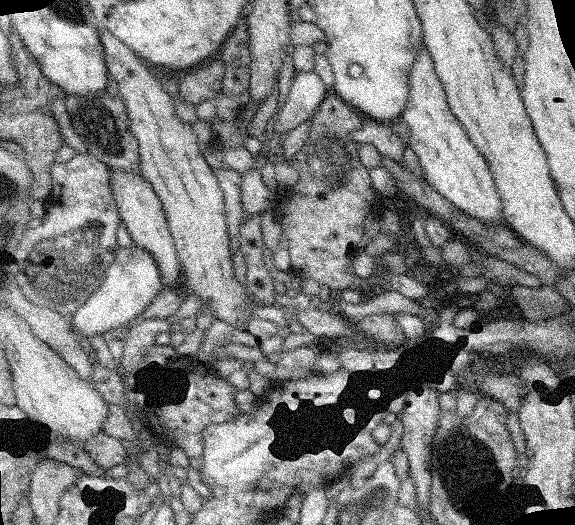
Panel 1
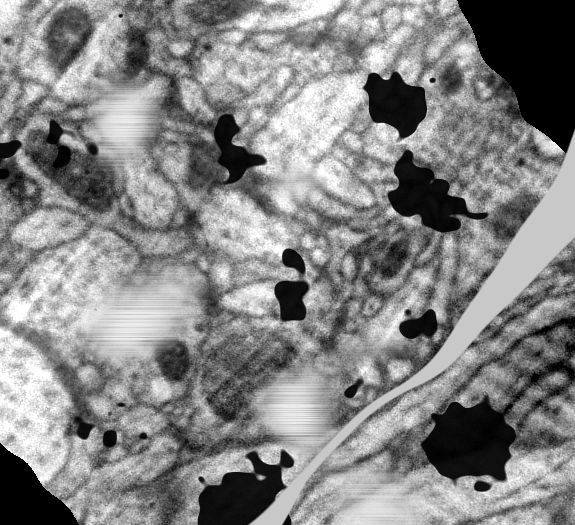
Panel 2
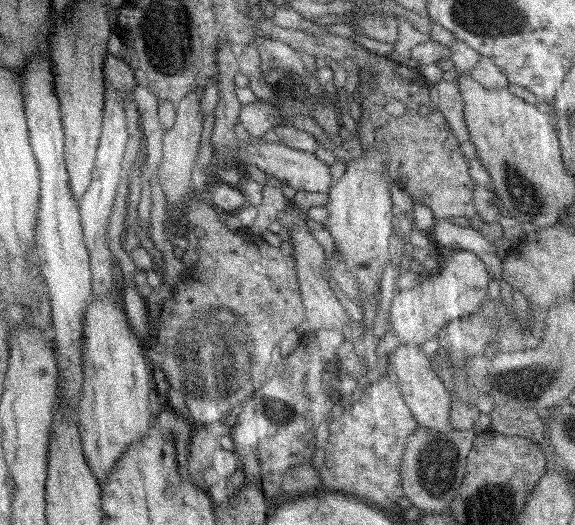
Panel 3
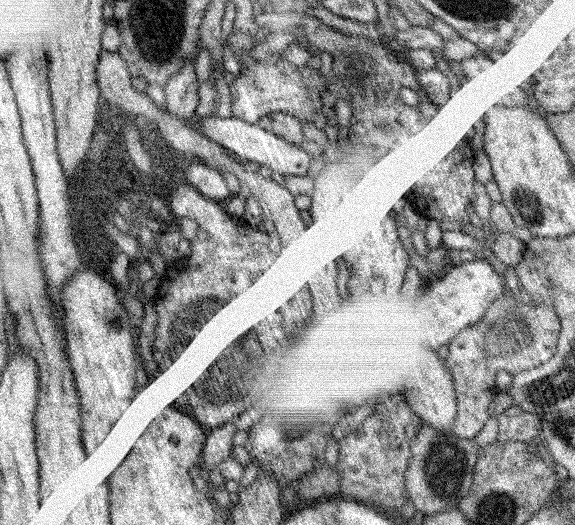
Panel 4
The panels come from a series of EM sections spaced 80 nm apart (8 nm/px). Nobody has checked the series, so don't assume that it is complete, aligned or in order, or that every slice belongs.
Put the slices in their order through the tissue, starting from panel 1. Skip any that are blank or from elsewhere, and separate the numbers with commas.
1, 4, 3, 2

